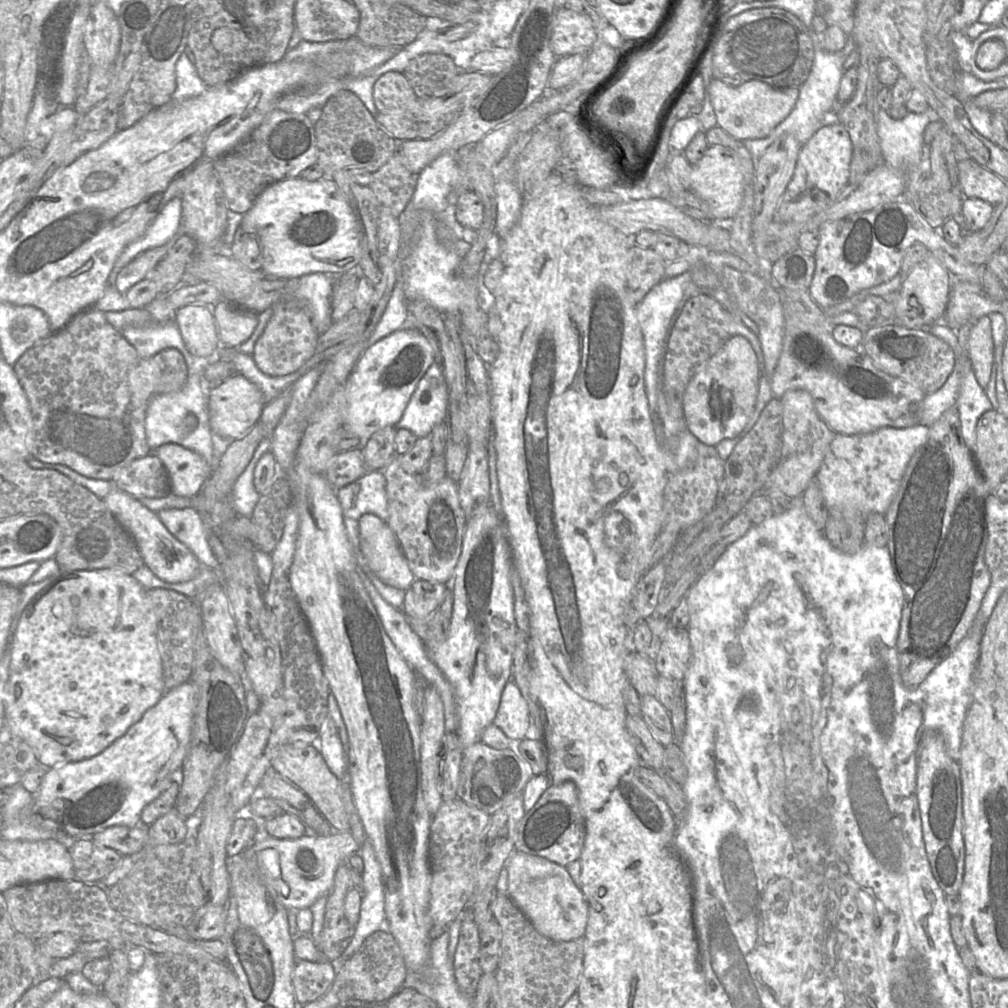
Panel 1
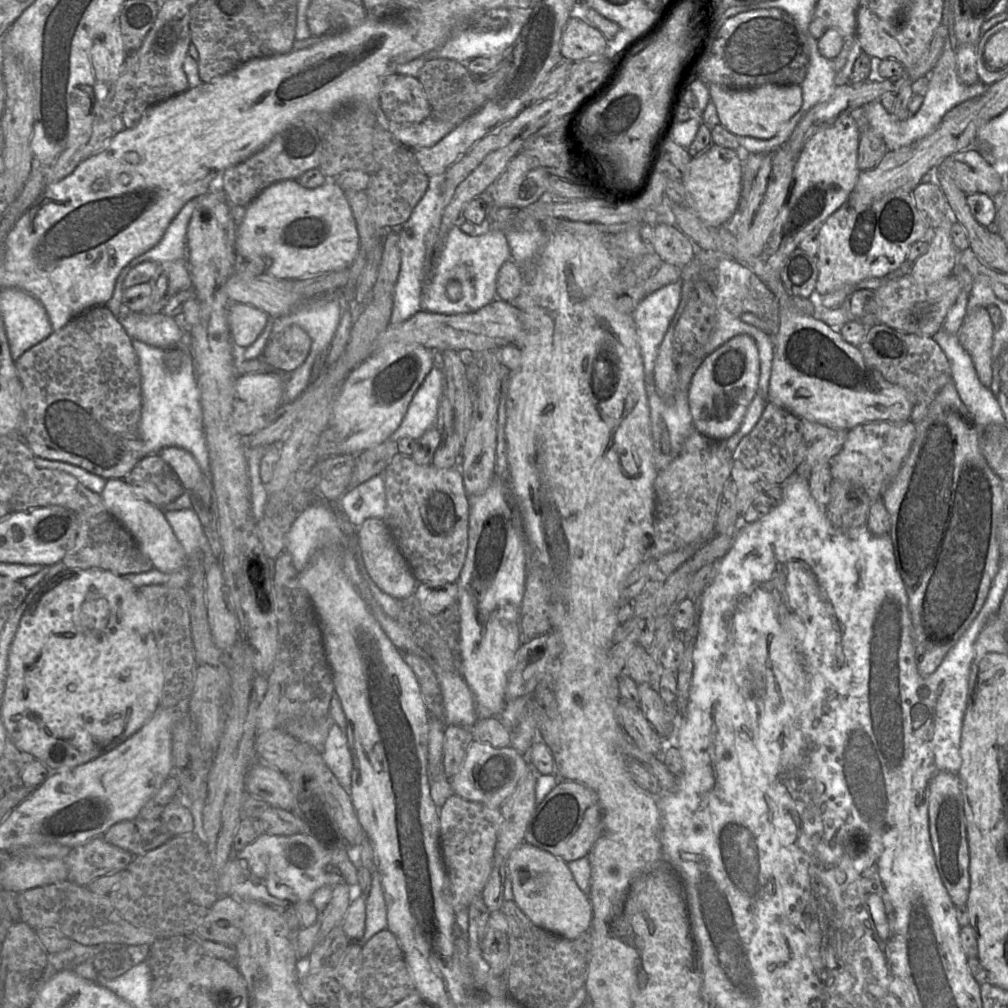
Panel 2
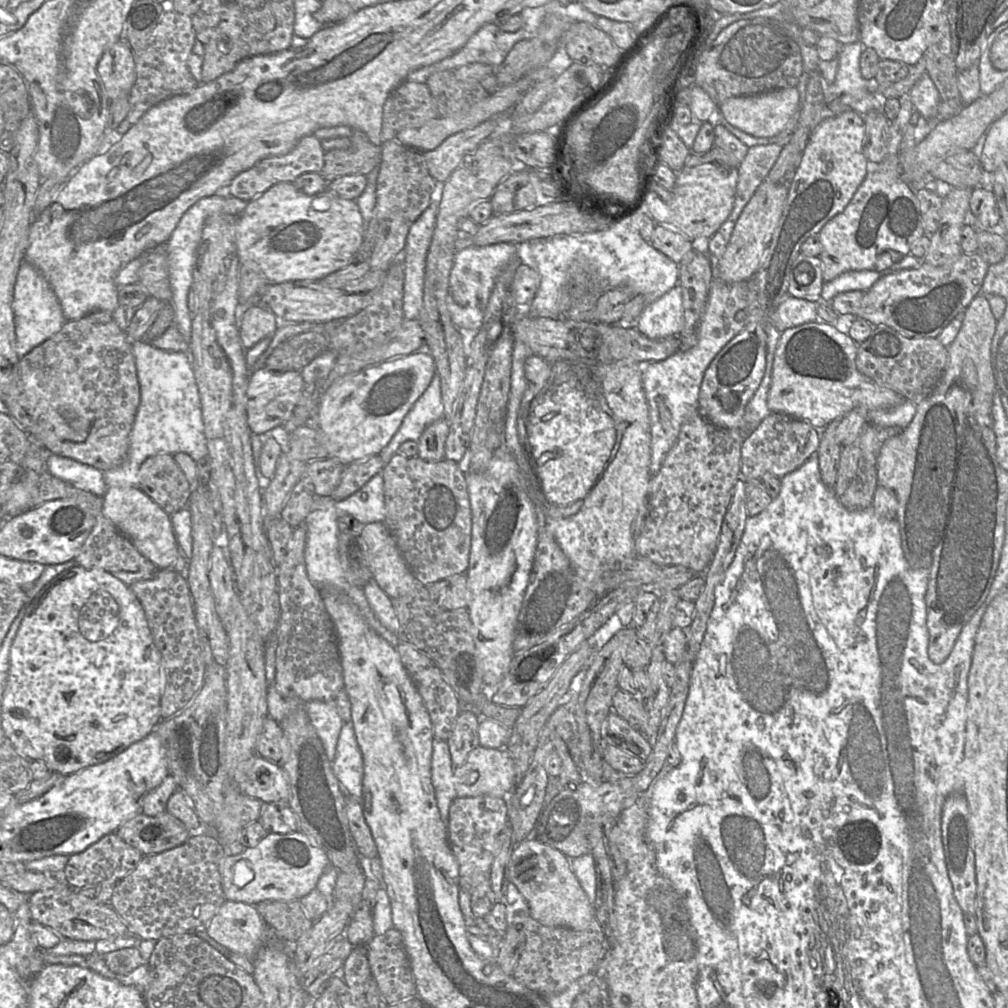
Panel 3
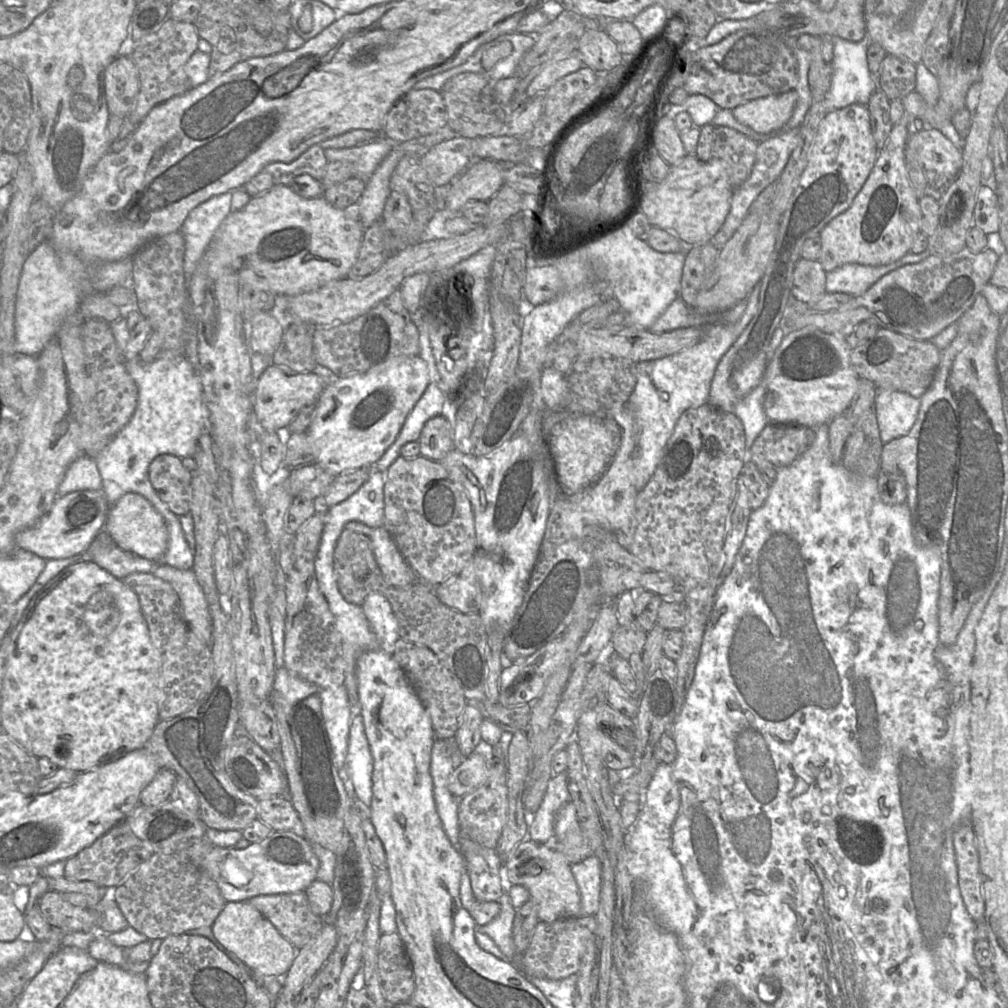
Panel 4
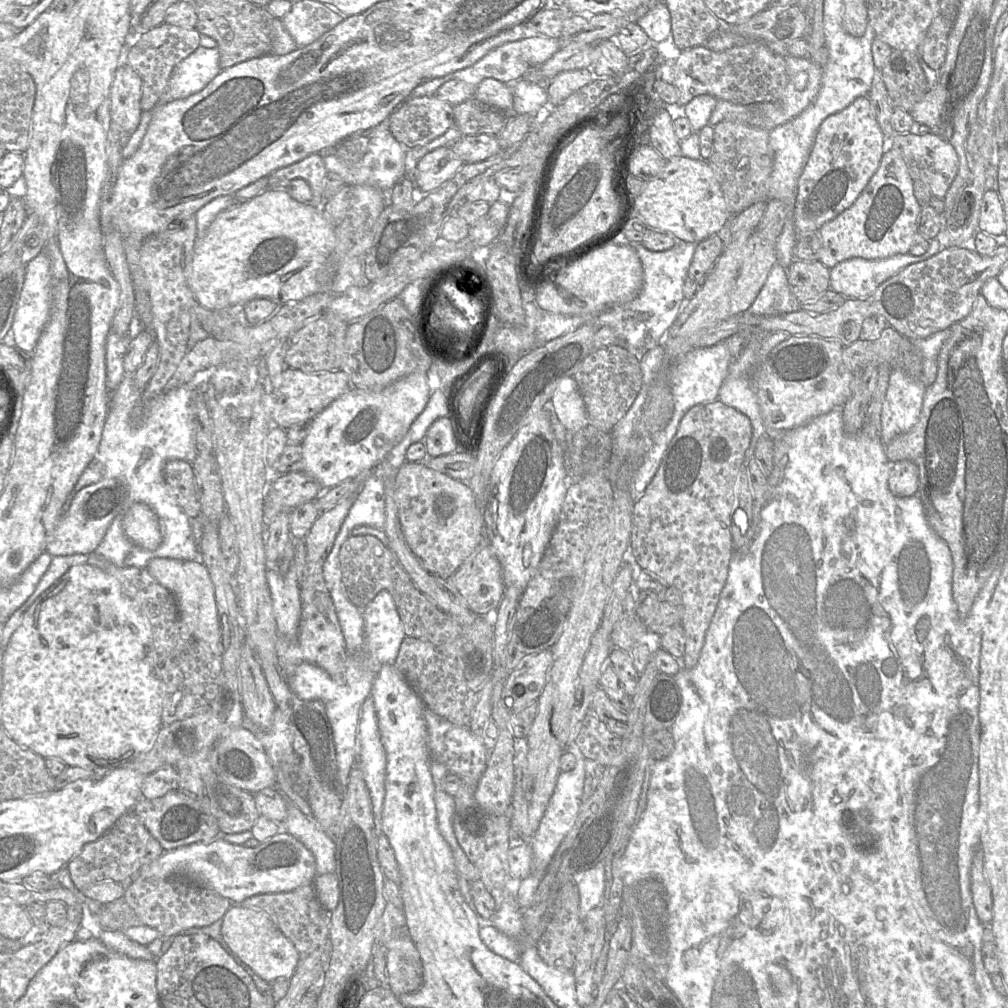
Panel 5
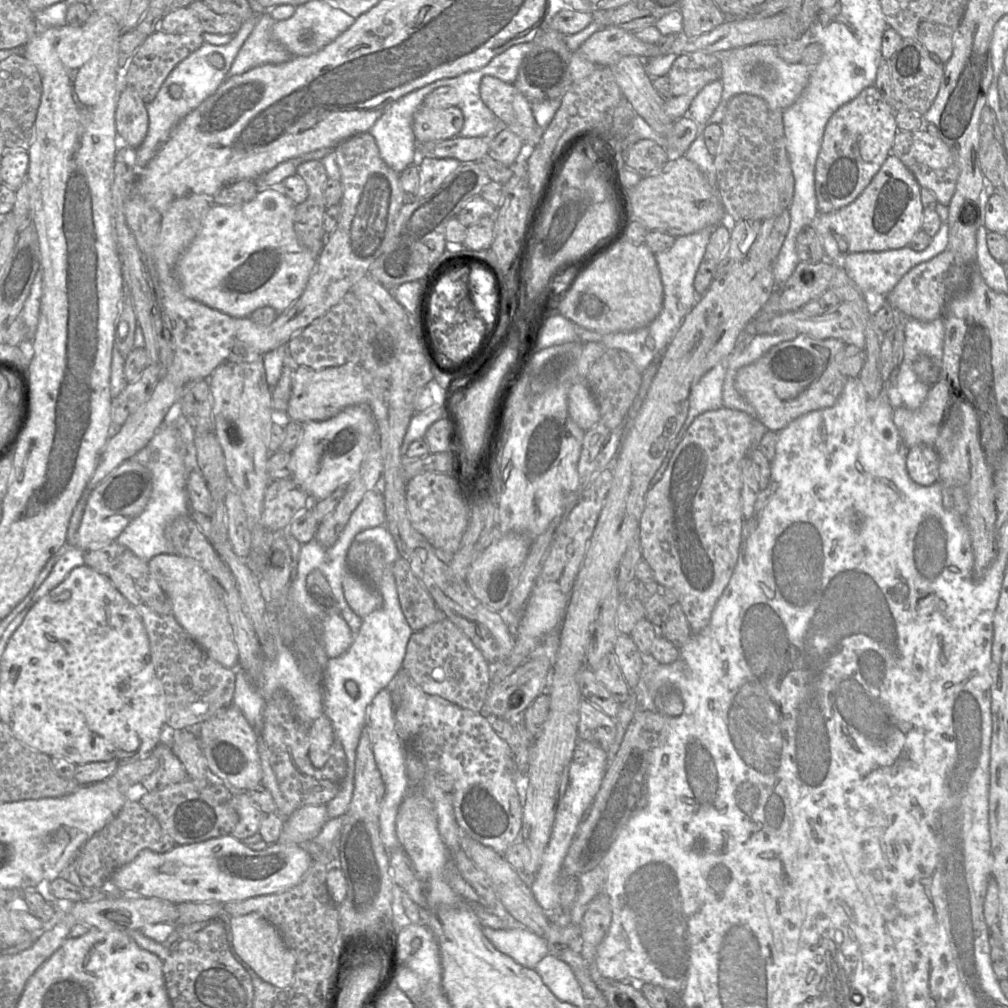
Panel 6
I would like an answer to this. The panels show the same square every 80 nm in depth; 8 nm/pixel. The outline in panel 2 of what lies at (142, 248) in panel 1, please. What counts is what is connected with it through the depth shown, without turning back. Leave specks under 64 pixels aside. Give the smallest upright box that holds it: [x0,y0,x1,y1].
[123,200,195,269]

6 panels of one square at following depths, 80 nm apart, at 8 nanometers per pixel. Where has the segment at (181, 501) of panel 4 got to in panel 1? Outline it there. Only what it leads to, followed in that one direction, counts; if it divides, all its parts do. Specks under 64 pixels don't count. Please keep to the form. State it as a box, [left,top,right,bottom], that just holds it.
[111,452,170,499]

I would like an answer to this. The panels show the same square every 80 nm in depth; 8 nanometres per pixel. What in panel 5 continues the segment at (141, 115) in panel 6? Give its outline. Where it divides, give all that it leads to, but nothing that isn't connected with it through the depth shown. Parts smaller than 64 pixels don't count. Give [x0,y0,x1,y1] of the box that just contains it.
[110,63,142,134]

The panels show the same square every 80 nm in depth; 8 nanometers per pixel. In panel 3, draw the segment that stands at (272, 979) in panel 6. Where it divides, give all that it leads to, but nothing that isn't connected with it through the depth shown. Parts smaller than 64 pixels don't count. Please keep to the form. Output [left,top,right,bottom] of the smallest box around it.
[207,900,272,959]

